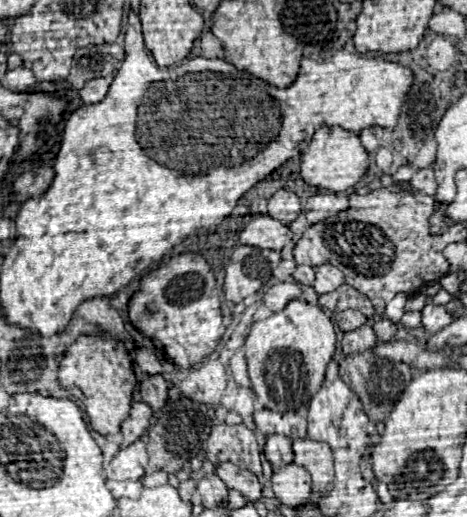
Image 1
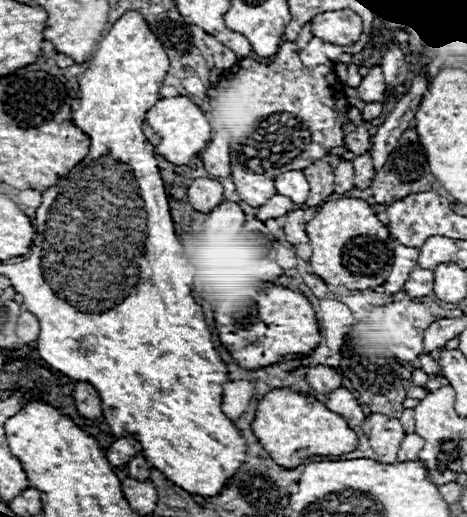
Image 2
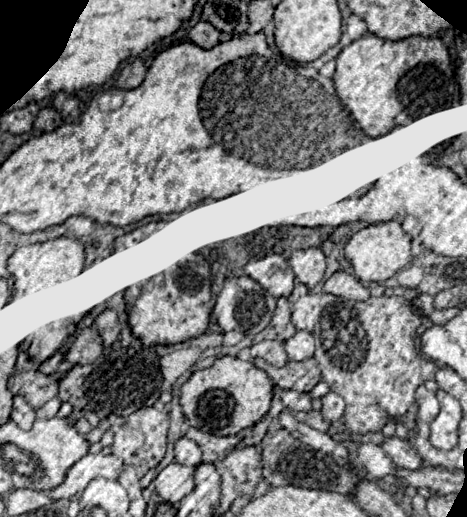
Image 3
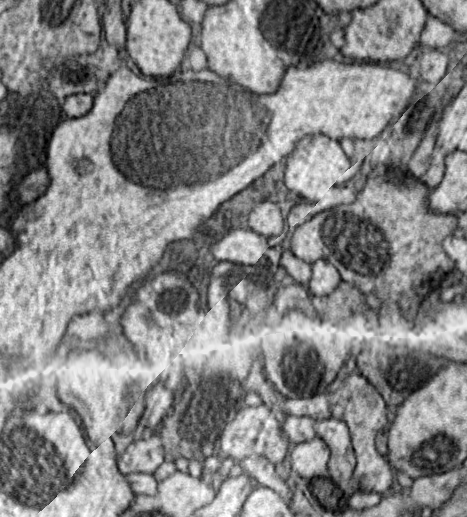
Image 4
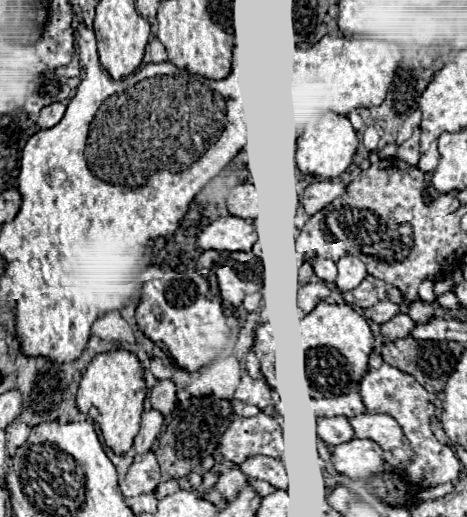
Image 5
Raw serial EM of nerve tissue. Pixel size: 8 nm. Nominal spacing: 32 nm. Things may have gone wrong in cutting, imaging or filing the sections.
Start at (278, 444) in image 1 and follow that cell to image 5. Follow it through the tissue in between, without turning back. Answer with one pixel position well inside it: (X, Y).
(336, 431)

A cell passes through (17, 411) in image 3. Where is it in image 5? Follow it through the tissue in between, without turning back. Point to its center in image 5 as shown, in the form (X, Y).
(141, 504)

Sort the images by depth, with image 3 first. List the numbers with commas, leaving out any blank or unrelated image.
3, 4, 2, 5, 1

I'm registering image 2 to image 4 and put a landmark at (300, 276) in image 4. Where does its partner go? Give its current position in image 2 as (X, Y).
(282, 207)

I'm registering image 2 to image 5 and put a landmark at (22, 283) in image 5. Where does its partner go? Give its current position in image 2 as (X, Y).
(157, 435)

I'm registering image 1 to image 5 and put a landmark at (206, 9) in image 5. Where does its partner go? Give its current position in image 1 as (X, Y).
(279, 18)

